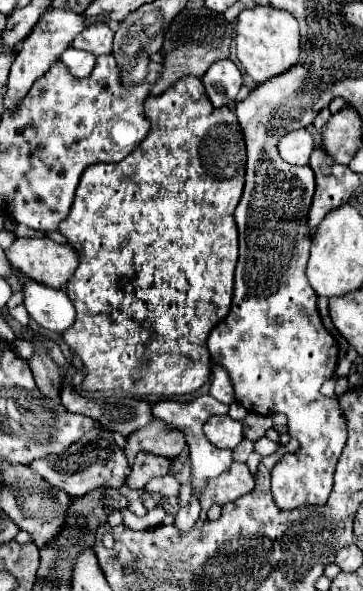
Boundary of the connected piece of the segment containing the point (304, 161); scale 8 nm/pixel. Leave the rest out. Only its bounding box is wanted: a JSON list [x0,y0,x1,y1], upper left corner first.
[278,129,314,165]

